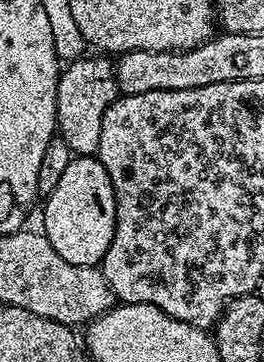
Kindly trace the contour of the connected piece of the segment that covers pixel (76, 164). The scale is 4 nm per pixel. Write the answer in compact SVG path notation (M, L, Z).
M95 156L72 157L57 188L46 195L41 233L53 244L57 256L74 266L99 266L115 231L115 193L109 172Z

